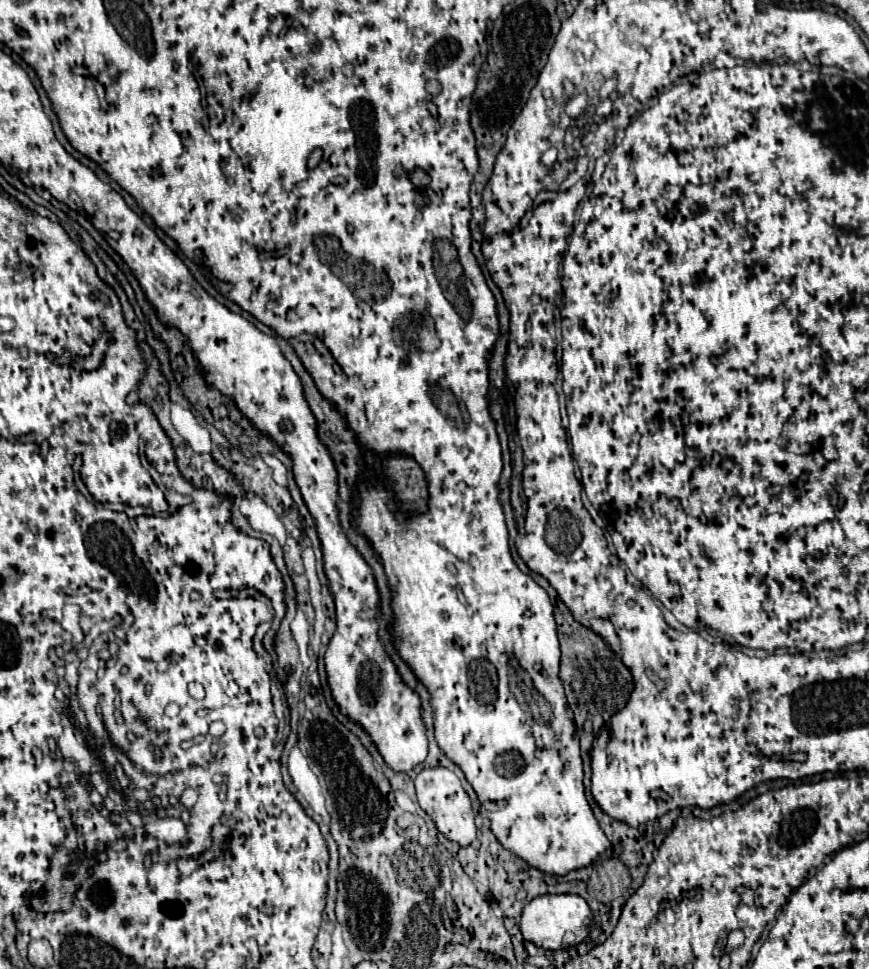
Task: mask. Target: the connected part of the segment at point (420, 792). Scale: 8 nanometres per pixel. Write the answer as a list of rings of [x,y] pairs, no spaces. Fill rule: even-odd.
[[[446,767],[422,769],[416,777],[416,795],[418,795],[420,807],[430,815],[433,822],[436,823],[438,831],[442,831],[448,839],[452,839],[460,845],[470,845],[476,839],[474,811],[472,811],[470,799],[466,795],[466,791],[462,789],[460,779],[452,771],[448,771]]]

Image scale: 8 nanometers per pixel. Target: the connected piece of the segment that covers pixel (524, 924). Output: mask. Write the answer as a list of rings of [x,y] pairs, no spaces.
[[[540,895],[534,897],[522,911],[520,931],[526,941],[532,941],[542,949],[566,949],[582,943],[588,937],[588,927],[592,923],[592,911],[588,903],[578,895]]]

